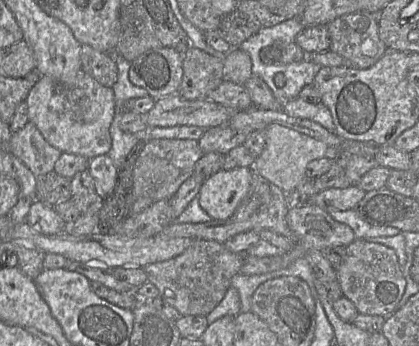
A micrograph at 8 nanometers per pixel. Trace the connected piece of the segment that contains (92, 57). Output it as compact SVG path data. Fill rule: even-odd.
M81 44L80 56L82 70L85 73L107 87L112 87L116 83L118 67L114 55L105 54L90 45Z

